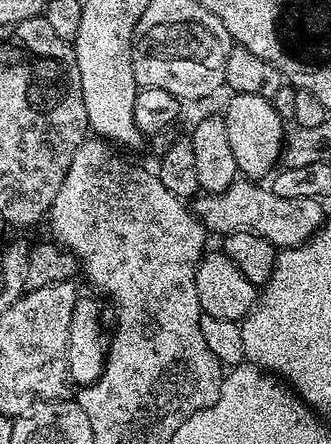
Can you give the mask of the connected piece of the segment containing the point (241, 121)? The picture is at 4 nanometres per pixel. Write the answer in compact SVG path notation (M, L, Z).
M250 93L233 94L231 98L228 108L222 111L222 118L226 125L226 137L230 137L236 170L249 180L263 180L260 178L271 176L281 162L286 142L285 120L281 119L270 99L254 97Z

